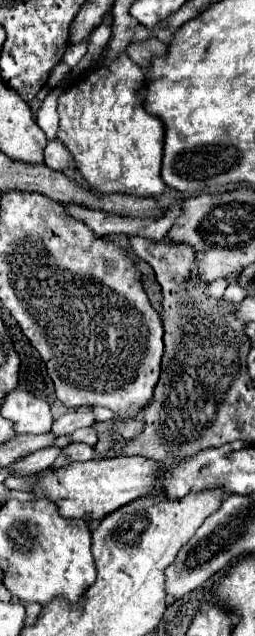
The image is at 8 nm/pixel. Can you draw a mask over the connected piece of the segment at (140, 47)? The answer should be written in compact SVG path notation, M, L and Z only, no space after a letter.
M149 37L145 41L133 41L133 43L129 43L129 47L125 51L133 59L133 63L137 63L141 69L149 69L151 57L165 55L167 53L167 45L161 43L157 37Z

